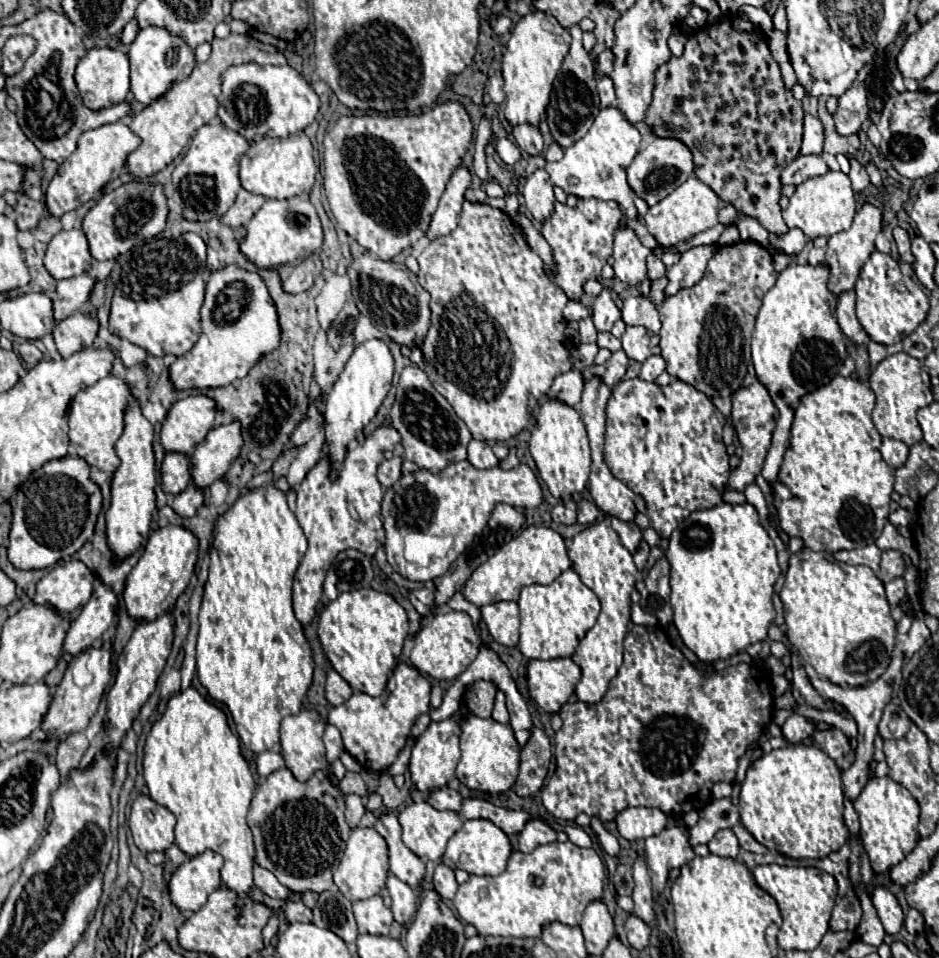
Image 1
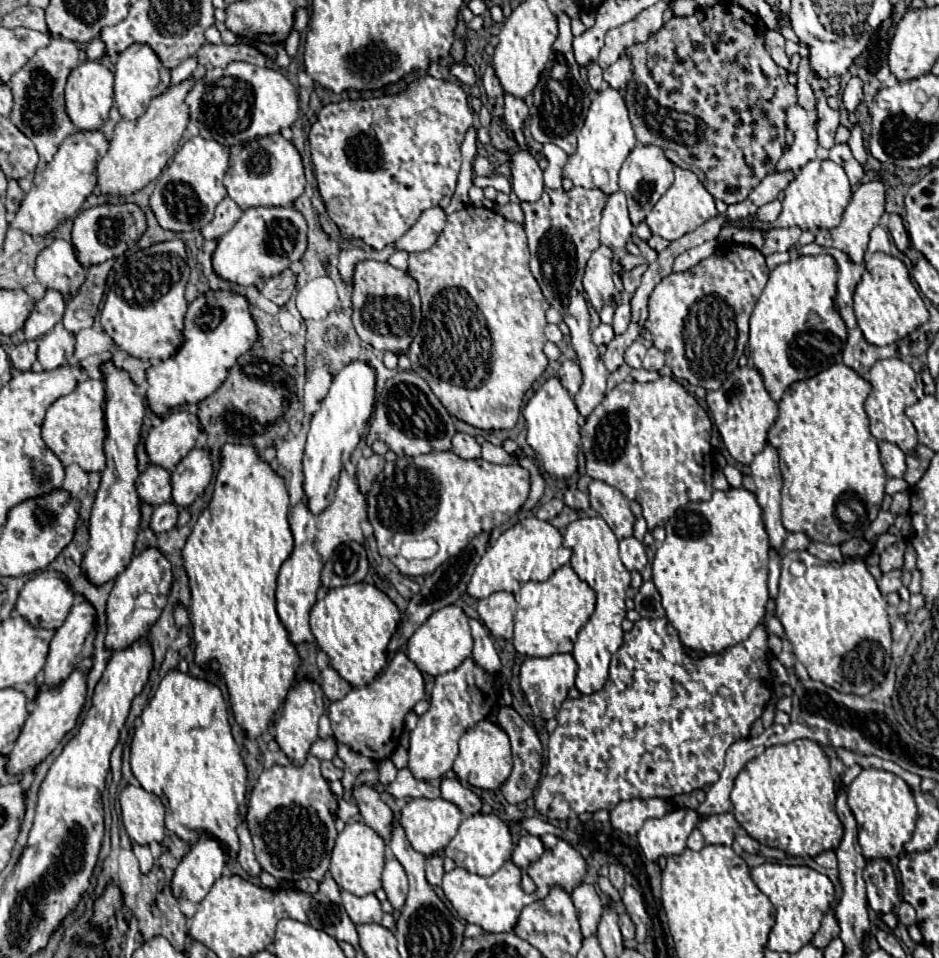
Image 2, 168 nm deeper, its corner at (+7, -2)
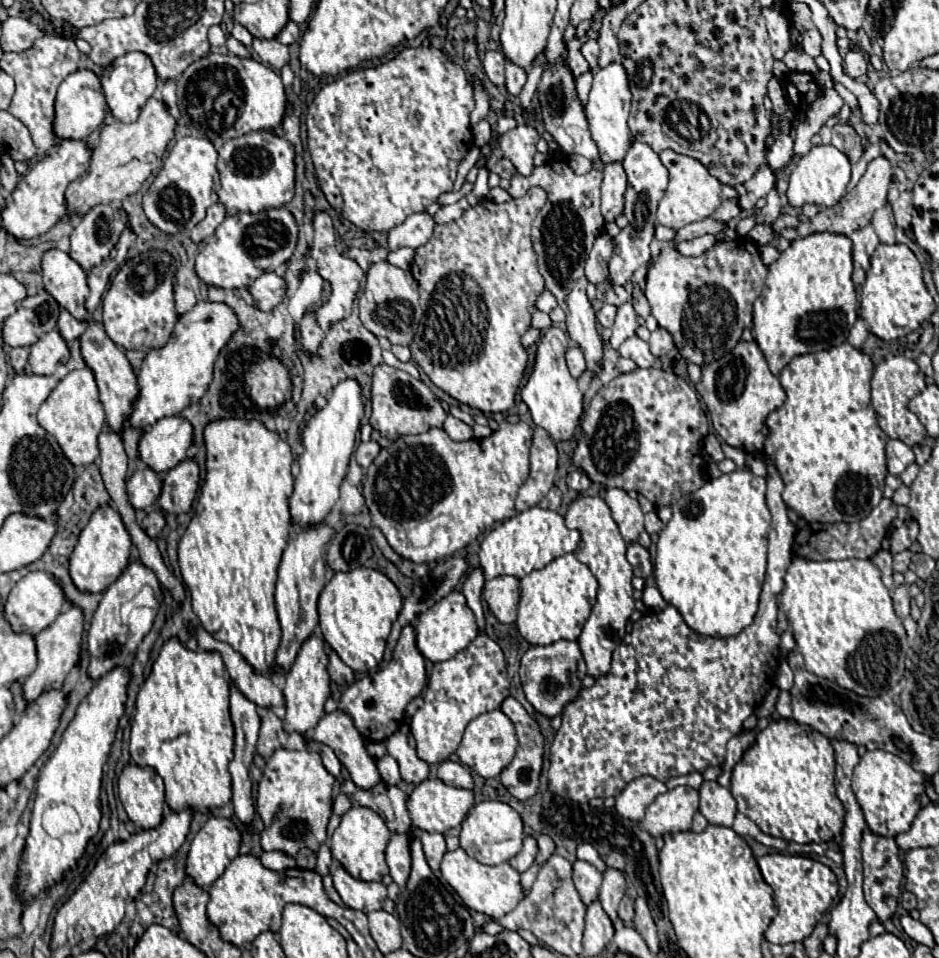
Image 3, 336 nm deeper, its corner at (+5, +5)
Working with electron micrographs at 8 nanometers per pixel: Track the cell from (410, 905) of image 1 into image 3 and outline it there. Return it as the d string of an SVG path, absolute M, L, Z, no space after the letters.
M393 833L385 851L385 859L389 865L389 875L399 885L399 889L405 889L409 869L411 869L411 855L409 855L409 841L405 835Z

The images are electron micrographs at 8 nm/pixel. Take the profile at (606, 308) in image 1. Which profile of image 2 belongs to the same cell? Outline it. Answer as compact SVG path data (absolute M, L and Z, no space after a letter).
M599 246L589 262L587 262L587 268L585 268L585 276L583 276L583 288L585 292L589 294L589 300L591 300L591 306L595 310L601 310L603 304L607 304L613 294L613 280L611 280L611 248L609 246Z

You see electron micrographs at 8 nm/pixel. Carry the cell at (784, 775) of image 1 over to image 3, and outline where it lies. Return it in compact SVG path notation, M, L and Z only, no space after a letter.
M781 719L771 721L731 775L731 793L739 813L771 835L795 843L827 843L841 835L845 809L835 795L835 759L829 739L811 727Z

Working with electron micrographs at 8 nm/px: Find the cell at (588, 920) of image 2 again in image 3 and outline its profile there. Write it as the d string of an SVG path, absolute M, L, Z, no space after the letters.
M585 861L573 863L573 883L585 905L591 905L593 901L597 901L601 879L603 875L591 863L585 863Z

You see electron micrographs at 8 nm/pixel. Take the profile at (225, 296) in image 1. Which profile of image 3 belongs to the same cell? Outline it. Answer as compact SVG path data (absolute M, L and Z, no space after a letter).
M197 301L191 311L179 317L169 343L163 349L151 349L139 371L139 397L133 405L129 423L147 429L161 417L179 415L187 405L197 403L213 379L213 367L221 349L239 331L239 319L225 303Z

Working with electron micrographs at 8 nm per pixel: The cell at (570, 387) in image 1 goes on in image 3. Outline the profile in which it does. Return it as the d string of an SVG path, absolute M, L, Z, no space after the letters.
M571 347L567 349L567 367L569 367L569 373L579 379L583 373L585 373L585 359L583 359L583 353L579 347Z

